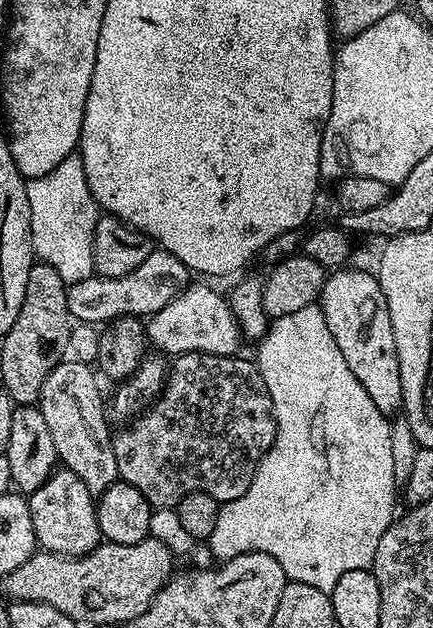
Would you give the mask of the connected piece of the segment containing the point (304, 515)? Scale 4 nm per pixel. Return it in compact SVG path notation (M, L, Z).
M318 304L301 307L301 311L292 311L289 315L274 318L268 324L267 334L258 342L259 357L257 364L261 379L265 379L265 387L269 387L269 395L275 408L275 438L269 451L261 459L257 471L253 475L253 483L249 483L249 491L232 501L222 502L217 511L217 521L213 533L207 537L206 544L211 545L211 553L220 562L233 559L246 553L264 553L273 555L277 563L281 563L281 571L285 571L288 581L309 583L309 587L317 587L317 591L331 593L337 587L337 579L345 575L345 571L371 569L375 564L375 552L381 535L391 526L397 516L397 486L393 475L393 455L391 453L389 435L391 424L388 414L377 411L377 403L369 399L369 391L357 383L357 375L349 371L349 363L345 363L345 355L341 355L341 347L337 347L337 339L333 339L333 331L329 331L329 323L325 323L325 315Z

